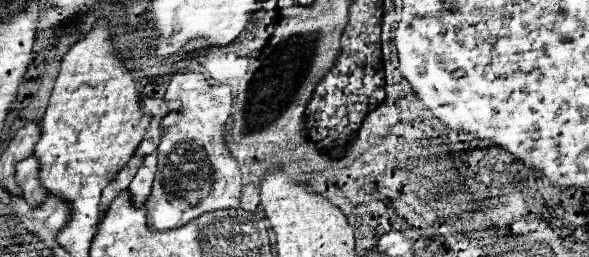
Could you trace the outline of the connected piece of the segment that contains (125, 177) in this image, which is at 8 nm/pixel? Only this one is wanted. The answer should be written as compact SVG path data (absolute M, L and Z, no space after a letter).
M132 156L132 160L128 162L128 166L124 166L124 168L118 172L116 180L112 180L112 182L104 188L102 200L100 200L100 216L104 216L106 210L110 208L110 204L114 202L114 198L116 198L120 192L124 192L124 190L128 188L128 184L132 182L136 170L140 168L140 164L142 164L142 160L140 160L138 156Z

